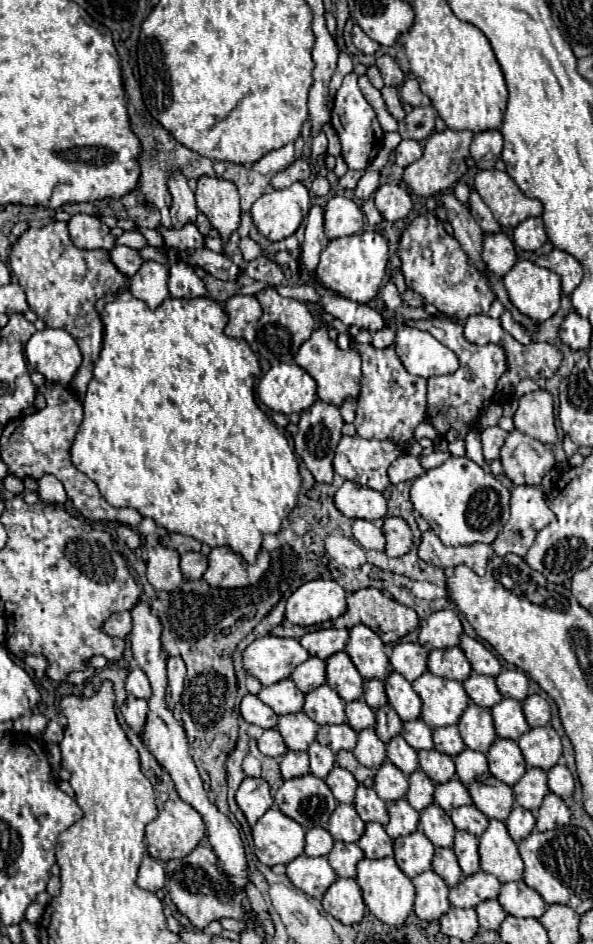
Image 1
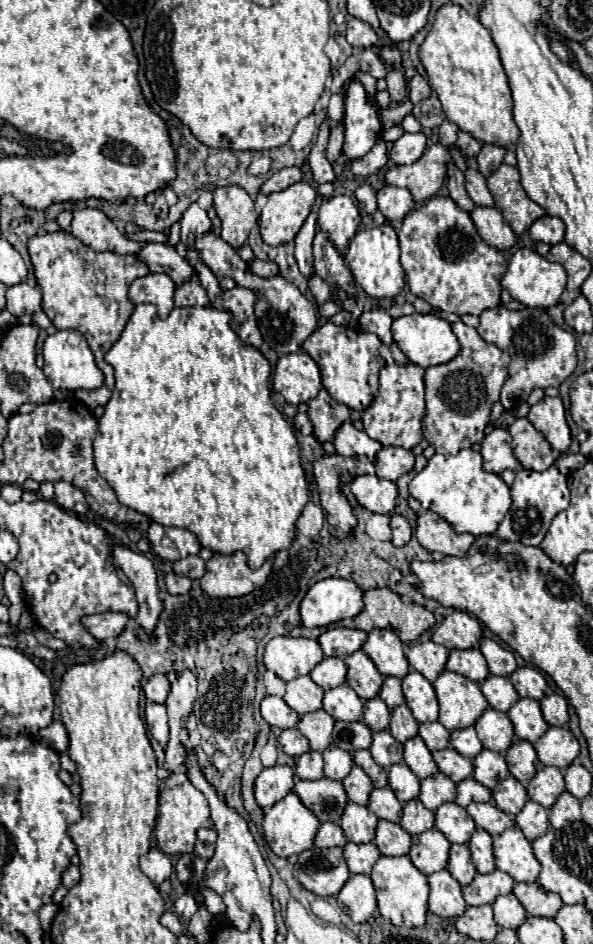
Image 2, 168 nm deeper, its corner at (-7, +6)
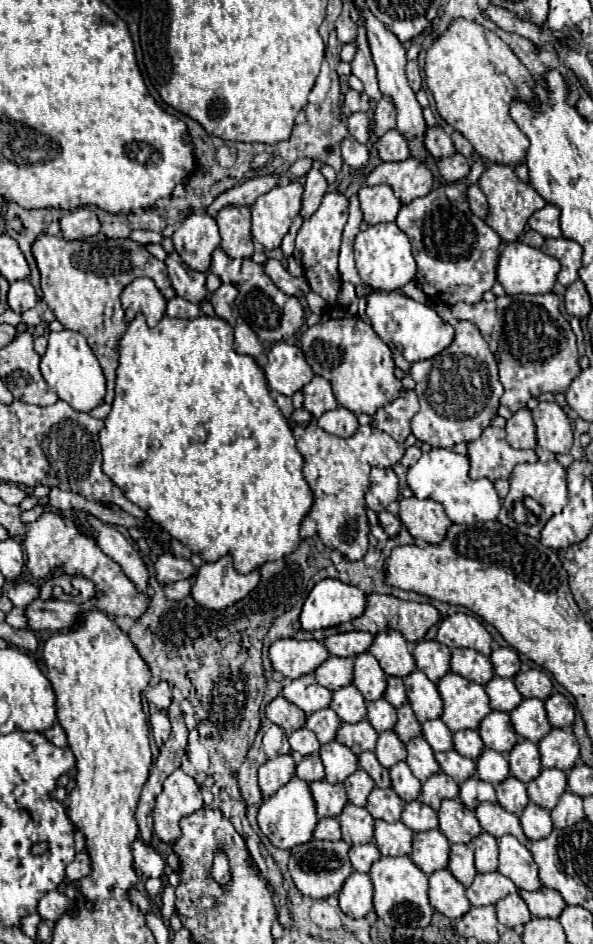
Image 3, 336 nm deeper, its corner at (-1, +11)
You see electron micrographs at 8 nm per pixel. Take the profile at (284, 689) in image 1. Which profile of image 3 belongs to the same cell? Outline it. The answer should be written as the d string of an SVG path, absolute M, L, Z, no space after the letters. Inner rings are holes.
M302 675L282 689L282 695L306 715L330 705L330 691L316 683L312 675Z

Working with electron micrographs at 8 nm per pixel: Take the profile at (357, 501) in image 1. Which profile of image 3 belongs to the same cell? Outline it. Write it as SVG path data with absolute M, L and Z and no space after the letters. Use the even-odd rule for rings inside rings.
M378 469L370 471L370 487L366 491L366 507L374 513L384 511L392 501L398 497L398 477L392 469Z

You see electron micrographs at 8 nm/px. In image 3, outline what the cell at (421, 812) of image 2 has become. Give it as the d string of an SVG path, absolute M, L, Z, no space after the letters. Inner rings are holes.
M414 799L414 801L406 803L406 807L402 811L402 823L408 829L412 829L412 831L418 833L418 831L426 831L426 829L438 827L438 817L436 817L434 809L430 809L422 801Z

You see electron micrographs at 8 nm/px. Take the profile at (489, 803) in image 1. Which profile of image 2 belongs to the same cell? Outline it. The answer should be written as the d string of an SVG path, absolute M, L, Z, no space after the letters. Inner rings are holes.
M508 776L502 782L498 782L496 788L492 788L492 798L494 804L504 810L506 814L512 814L512 818L524 808L524 804L528 802L528 794L526 788L514 778Z

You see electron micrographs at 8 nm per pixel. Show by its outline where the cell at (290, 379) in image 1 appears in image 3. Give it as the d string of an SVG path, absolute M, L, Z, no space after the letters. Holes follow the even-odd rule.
M278 343L268 353L268 365L264 369L266 381L272 393L292 397L314 377L310 365L304 359L300 347L290 343Z

